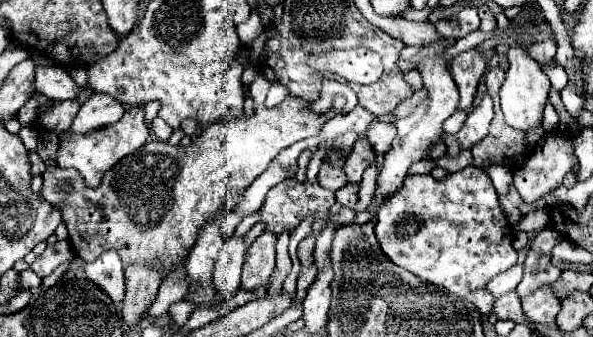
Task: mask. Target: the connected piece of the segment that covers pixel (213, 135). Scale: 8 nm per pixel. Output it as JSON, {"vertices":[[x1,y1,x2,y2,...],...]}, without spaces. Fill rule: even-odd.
{"vertices":[[256,74,250,84,254,116,218,120,202,130,186,148,160,140,148,142,108,170,100,188,86,188,82,176,74,170,48,168,40,196,62,210,76,256,84,262,94,262,102,252,114,248,124,266,144,264,152,268,154,264,162,272,162,278,182,264,198,240,202,226,224,210,230,198,242,194,280,150,318,134,326,122,308,108,310,102,304,98,292,96,276,108,266,108,269,87,266,77],[64,178,72,182,72,186,64,186,68,194,60,196,58,192,50,192],[64,202,66,206,62,206]]}

